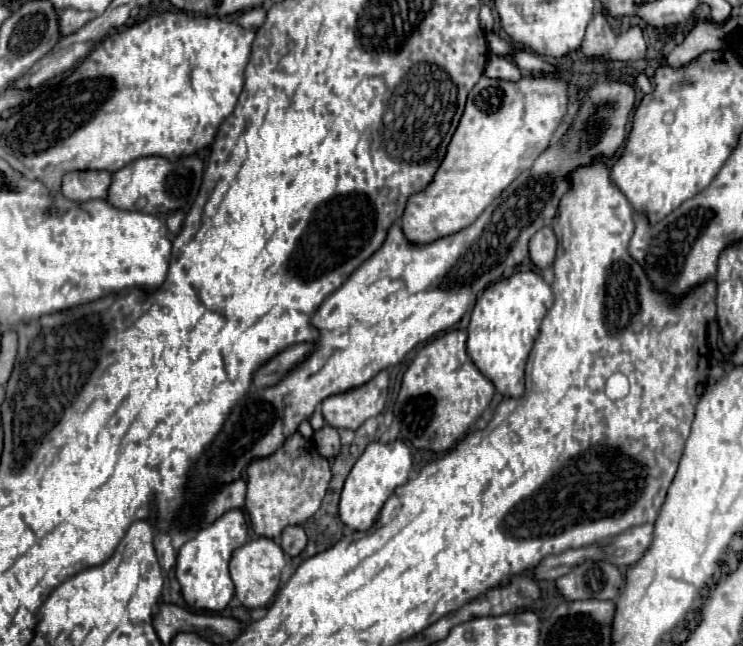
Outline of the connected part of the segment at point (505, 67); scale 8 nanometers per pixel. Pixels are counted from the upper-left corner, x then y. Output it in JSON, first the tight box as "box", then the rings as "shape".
{"box":[485,55,521,81],"shape":[[[489,55],[487,65],[485,65],[485,75],[495,77],[495,79],[507,79],[507,81],[521,79],[519,67],[515,67],[515,63],[511,63],[509,59],[499,57],[499,55]]]}

